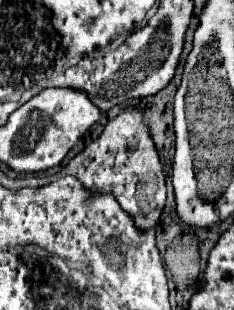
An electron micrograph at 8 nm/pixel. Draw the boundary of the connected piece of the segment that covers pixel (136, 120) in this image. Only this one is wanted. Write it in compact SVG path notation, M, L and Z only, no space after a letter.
M127 108L117 118L109 120L103 134L59 172L59 176L65 174L75 174L83 186L93 192L111 192L121 208L135 218L137 228L149 230L157 226L165 206L165 172L141 110Z

